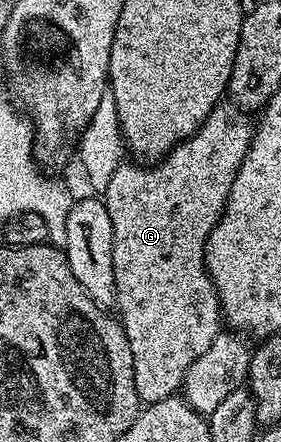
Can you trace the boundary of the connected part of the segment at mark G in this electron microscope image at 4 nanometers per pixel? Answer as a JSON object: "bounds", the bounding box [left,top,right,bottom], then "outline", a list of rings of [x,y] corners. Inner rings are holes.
{"bounds":[104,101,256,405],"outline":[[[223,101],[212,109],[212,113],[200,125],[195,135],[190,135],[183,143],[177,145],[153,165],[139,165],[134,161],[123,161],[116,169],[104,194],[104,202],[108,209],[108,217],[112,217],[112,237],[114,248],[112,249],[112,265],[116,269],[116,315],[120,320],[122,328],[126,330],[128,345],[132,349],[132,369],[136,381],[136,393],[143,404],[149,405],[156,401],[164,401],[175,394],[174,391],[183,386],[186,374],[196,359],[208,353],[213,345],[214,338],[223,330],[224,320],[222,318],[222,302],[218,300],[218,294],[214,283],[210,279],[210,272],[206,269],[206,242],[212,233],[212,229],[220,221],[220,217],[226,208],[228,193],[232,189],[232,183],[236,181],[236,173],[244,161],[250,149],[250,143],[254,140],[256,130],[255,124],[250,123],[251,116],[245,111],[239,110],[229,101]]]}

